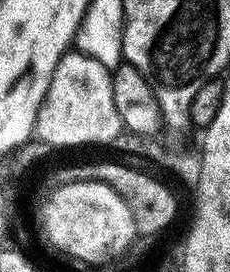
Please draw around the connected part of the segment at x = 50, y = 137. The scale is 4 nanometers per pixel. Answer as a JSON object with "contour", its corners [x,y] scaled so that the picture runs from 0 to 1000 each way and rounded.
{"contour":[[[339,180],[274,199],[213,294],[196,368],[152,445],[148,504],[209,544],[235,537],[430,537],[483,522],[543,467],[491,382],[487,261]]]}

